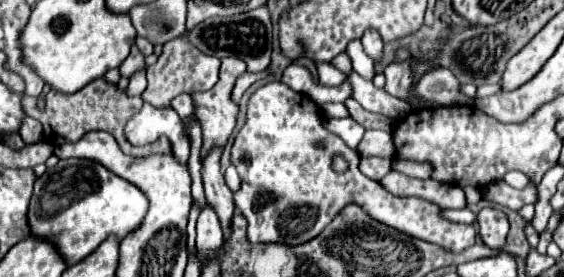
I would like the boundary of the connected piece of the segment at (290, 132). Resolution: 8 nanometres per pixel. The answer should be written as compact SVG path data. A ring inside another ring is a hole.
M281 81L270 82L252 93L246 109L246 123L234 139L230 161L236 165L242 179L240 189L234 191L234 205L248 221L246 237L250 243L308 243L350 203L358 205L386 227L452 253L462 253L476 241L472 225L442 219L438 205L418 197L396 199L378 181L366 177L358 169L358 151L346 147L338 135L326 129L320 107L307 95L290 89ZM316 141L322 141L324 149L314 147ZM336 155L346 157L346 171L336 171L332 167Z

